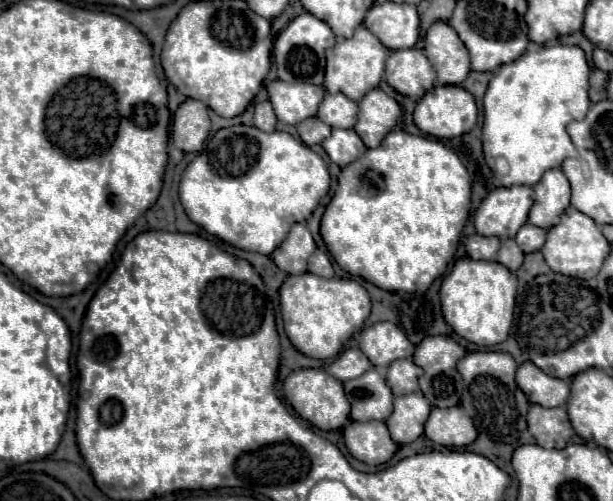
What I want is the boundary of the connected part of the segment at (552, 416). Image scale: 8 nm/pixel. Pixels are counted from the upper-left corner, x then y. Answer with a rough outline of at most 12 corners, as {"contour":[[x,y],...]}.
{"contour":[[531,405],[527,425],[545,449],[563,449],[573,427],[563,407]]}

